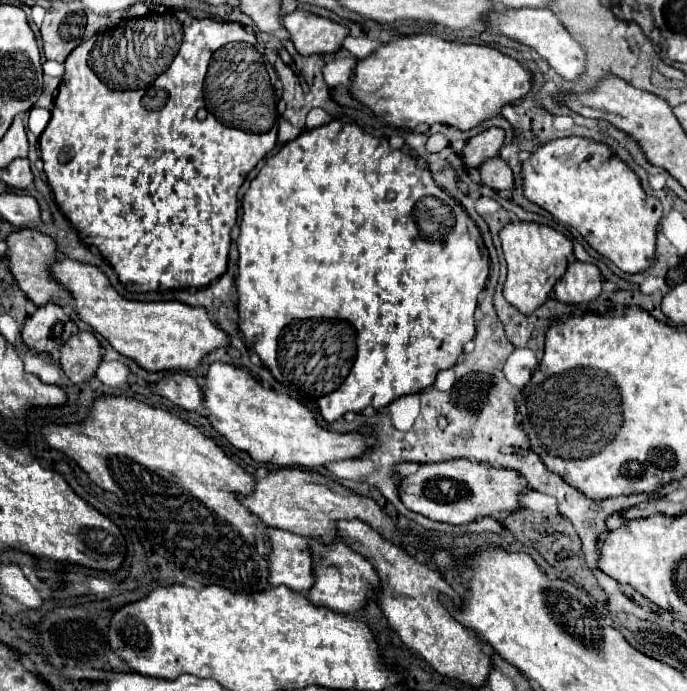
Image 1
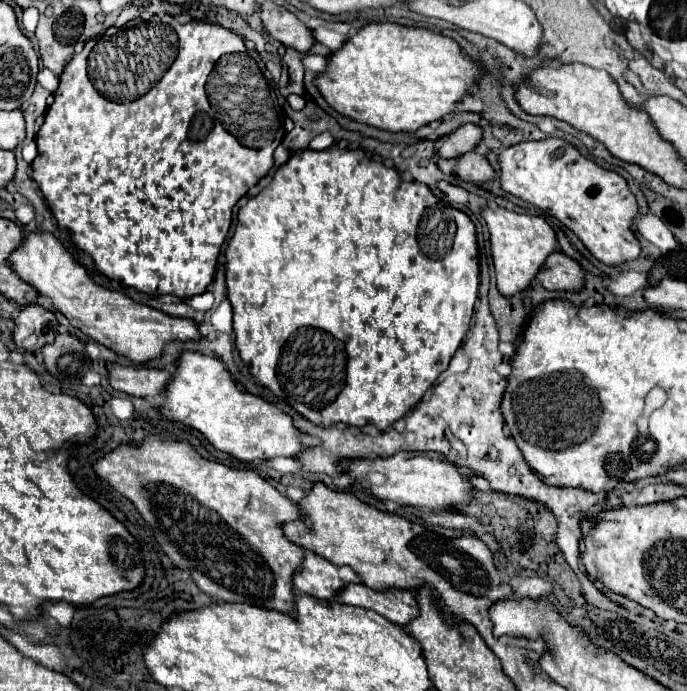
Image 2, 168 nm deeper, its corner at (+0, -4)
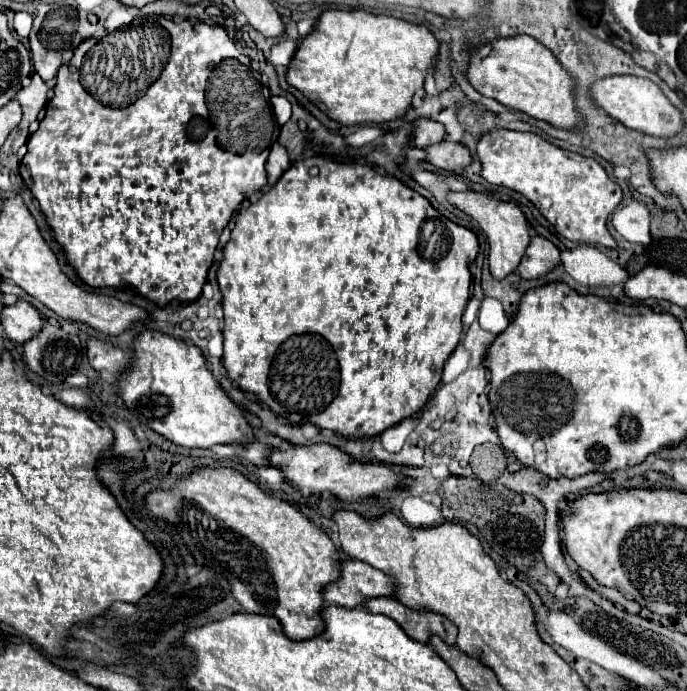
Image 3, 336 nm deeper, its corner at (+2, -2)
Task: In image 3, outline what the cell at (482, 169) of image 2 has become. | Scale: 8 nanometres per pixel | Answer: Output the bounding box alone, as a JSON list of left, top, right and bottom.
[426,142,472,172]

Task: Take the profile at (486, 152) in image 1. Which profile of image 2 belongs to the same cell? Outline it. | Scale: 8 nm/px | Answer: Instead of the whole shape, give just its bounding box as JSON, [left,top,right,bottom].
[436,124,482,160]

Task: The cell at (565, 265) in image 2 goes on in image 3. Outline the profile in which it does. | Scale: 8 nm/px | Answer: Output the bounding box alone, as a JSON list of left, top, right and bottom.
[518,236,560,280]

